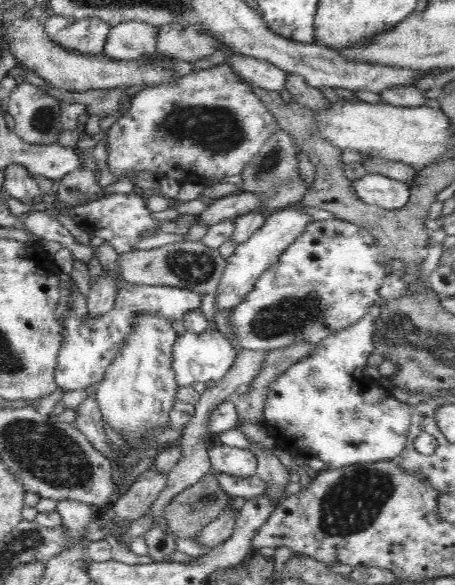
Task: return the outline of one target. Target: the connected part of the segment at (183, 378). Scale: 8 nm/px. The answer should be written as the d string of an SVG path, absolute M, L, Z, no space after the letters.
M214 328L202 334L185 330L184 334L177 336L174 341L172 352L172 368L175 370L178 387L192 387L194 383L206 383L208 380L214 380L217 383L233 367L238 354L230 342Z

